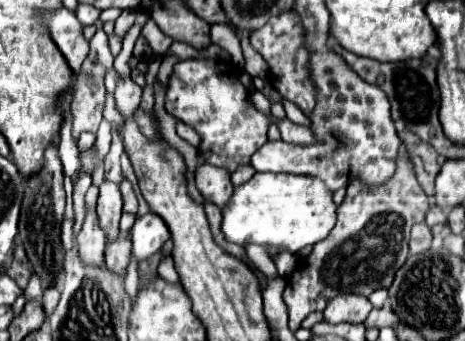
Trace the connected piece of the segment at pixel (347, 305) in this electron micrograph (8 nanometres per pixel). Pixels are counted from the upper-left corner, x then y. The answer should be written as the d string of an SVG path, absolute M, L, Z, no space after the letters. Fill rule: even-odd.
M346 293L330 299L328 307L324 309L324 319L328 323L362 323L368 313L372 311L372 303L368 301L366 295L356 295L356 293Z

